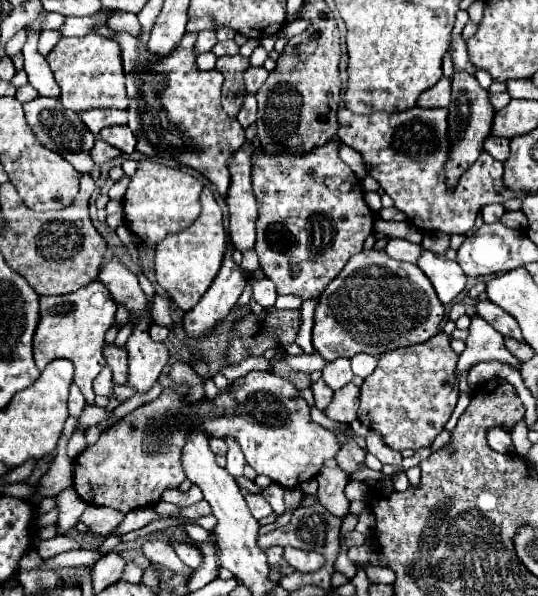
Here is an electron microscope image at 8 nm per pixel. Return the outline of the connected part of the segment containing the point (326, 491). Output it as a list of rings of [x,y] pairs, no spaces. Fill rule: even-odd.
[[[334,467],[334,469],[320,469],[320,473],[316,475],[316,481],[320,485],[318,489],[318,501],[334,515],[338,517],[346,517],[348,515],[348,499],[344,497],[344,487],[348,483],[348,477],[344,473],[344,469]]]

